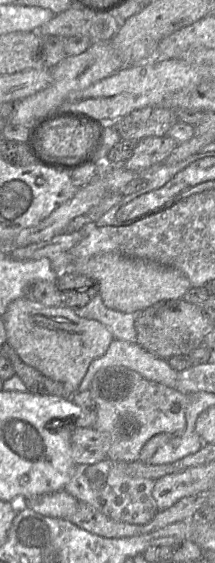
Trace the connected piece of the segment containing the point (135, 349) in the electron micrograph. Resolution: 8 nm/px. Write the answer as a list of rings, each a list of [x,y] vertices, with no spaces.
[[[114,339],[106,353],[91,362],[78,391],[86,391],[95,374],[109,367],[124,367],[140,374],[145,379],[175,387],[179,372],[172,369],[166,359],[145,350],[137,343]]]

